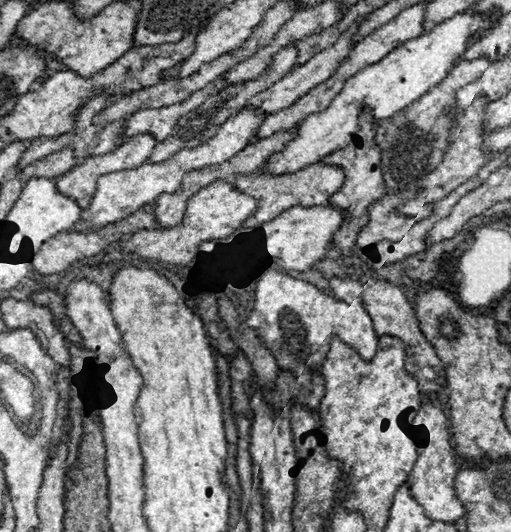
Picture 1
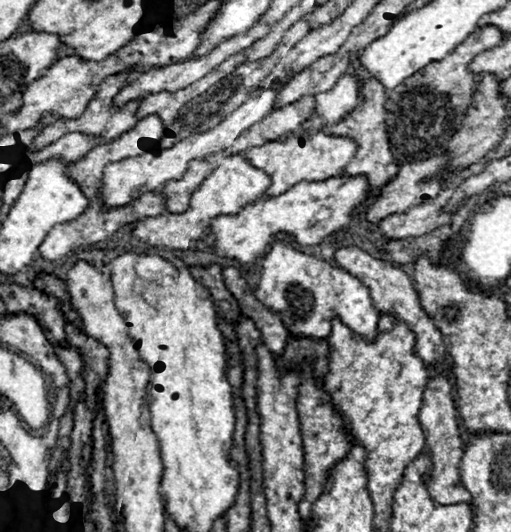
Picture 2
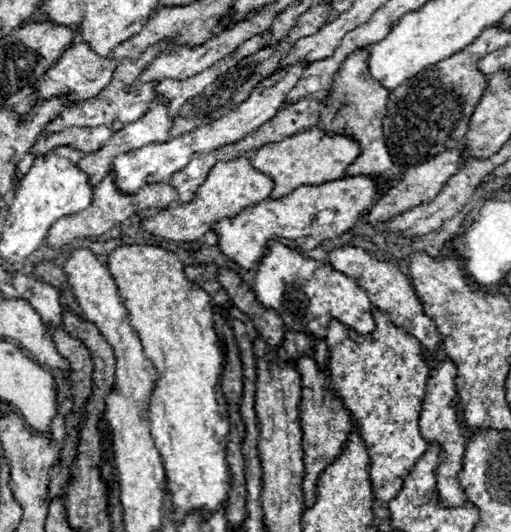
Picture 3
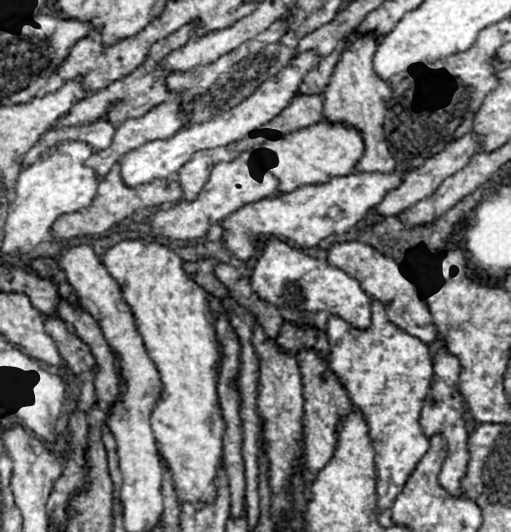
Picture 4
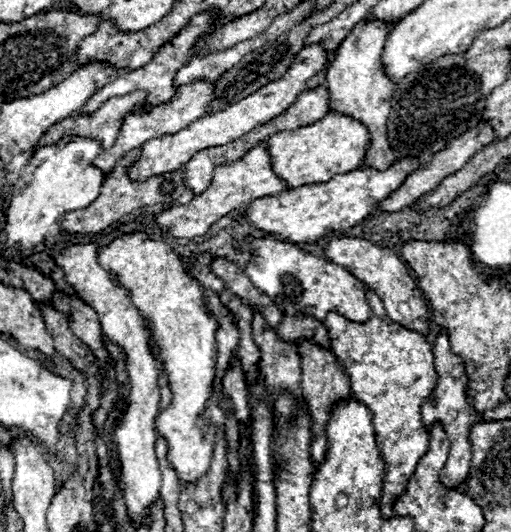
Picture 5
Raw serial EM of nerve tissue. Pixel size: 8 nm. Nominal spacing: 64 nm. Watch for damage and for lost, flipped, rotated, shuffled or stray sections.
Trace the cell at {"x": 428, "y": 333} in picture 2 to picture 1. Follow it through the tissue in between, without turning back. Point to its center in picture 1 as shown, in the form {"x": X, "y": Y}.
{"x": 388, "y": 305}

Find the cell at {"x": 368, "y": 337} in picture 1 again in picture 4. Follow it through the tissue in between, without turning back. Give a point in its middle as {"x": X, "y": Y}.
{"x": 306, "y": 291}

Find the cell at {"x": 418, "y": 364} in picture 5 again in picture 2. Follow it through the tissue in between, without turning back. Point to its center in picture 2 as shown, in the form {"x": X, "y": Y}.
{"x": 379, "y": 384}

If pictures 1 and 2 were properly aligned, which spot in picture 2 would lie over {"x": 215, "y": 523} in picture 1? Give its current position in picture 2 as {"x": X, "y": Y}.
{"x": 226, "y": 500}

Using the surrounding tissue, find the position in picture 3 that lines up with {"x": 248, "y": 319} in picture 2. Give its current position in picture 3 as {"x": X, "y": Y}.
{"x": 246, "y": 325}

